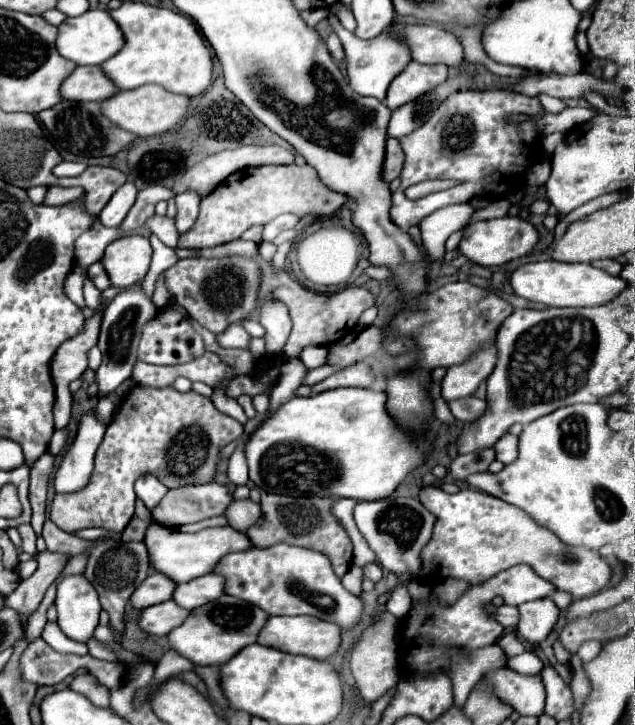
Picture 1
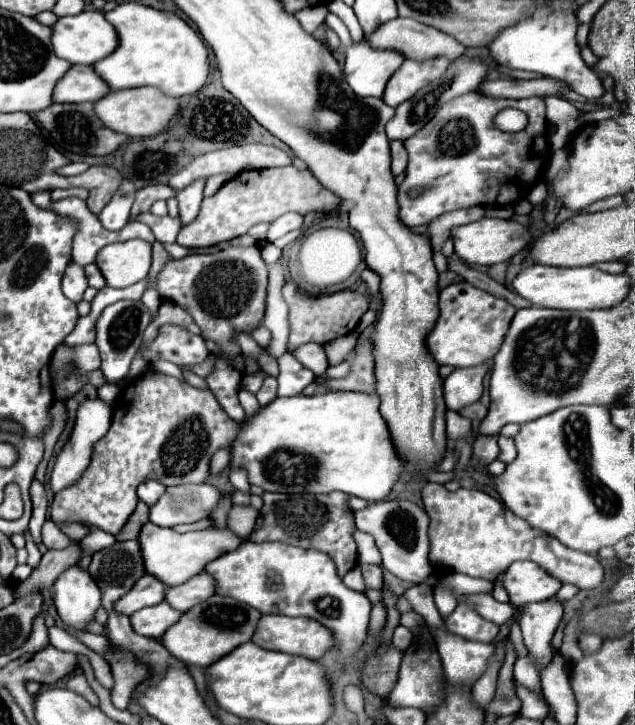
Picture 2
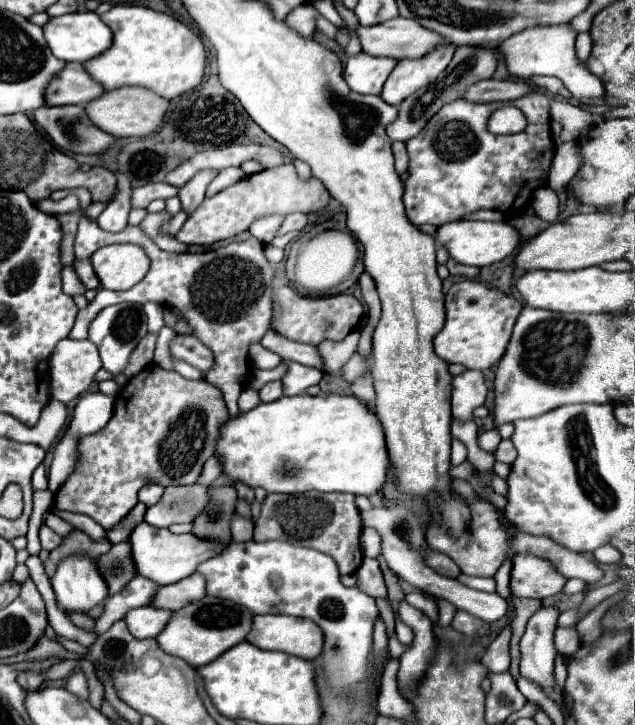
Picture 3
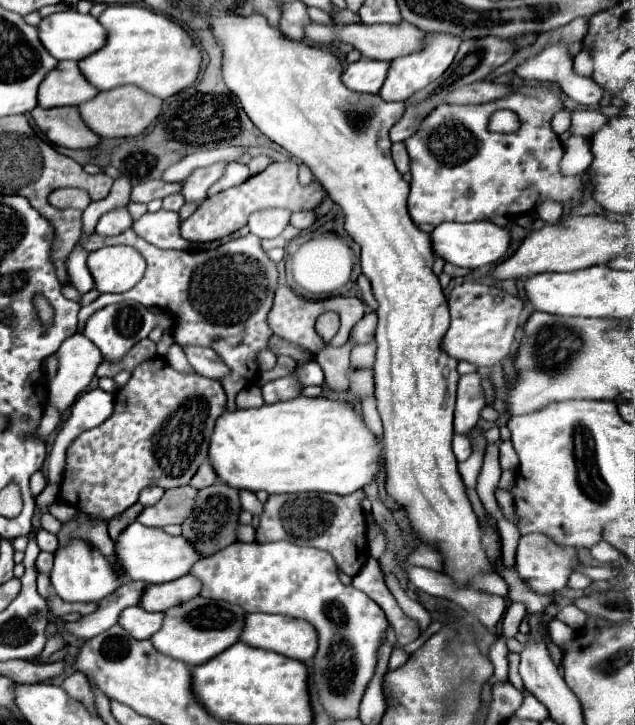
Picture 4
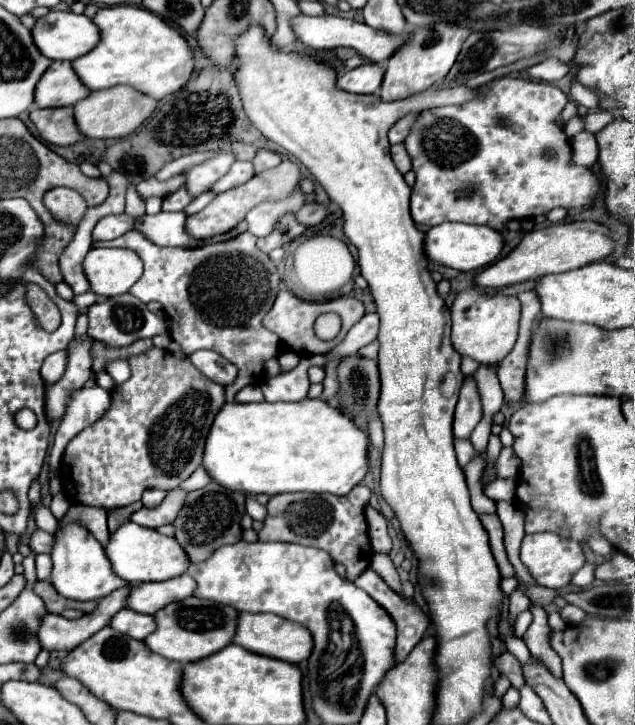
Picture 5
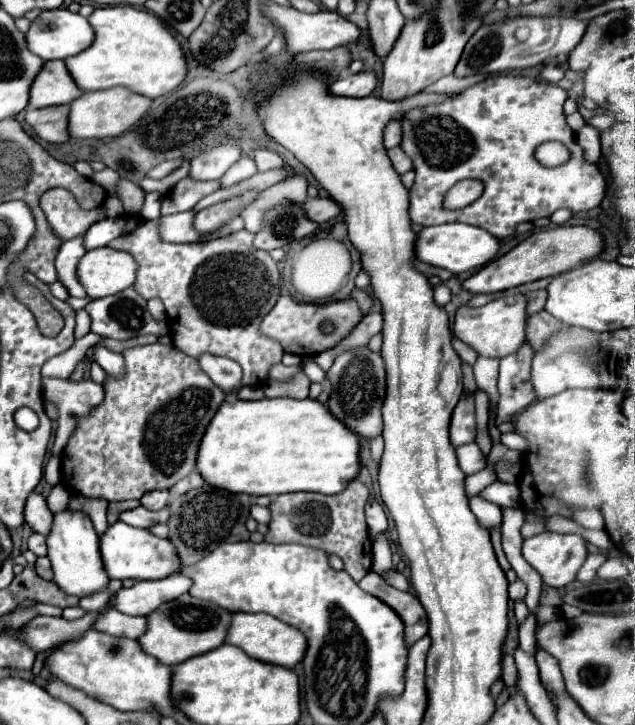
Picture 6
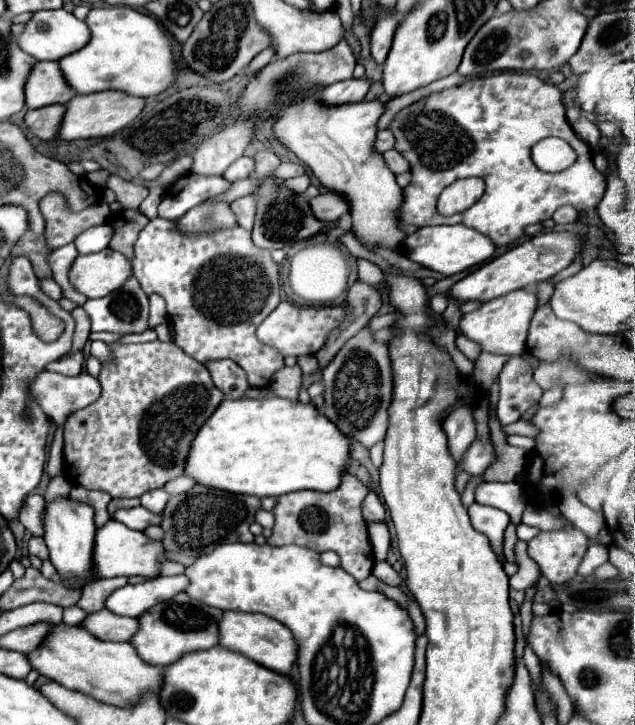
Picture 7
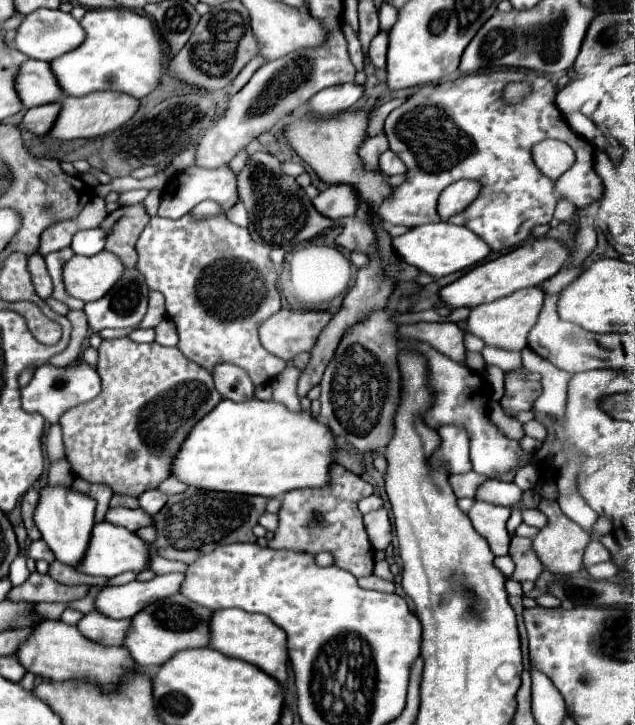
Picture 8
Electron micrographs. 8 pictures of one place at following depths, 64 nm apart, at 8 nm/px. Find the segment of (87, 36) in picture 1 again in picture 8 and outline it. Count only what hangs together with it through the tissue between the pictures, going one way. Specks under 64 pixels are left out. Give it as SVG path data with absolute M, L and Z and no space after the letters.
M40 8L32 14L28 14L24 18L24 22L20 24L18 28L18 34L16 34L16 40L14 40L14 46L24 52L26 56L34 58L34 60L46 60L46 62L52 62L54 58L78 48L86 38L86 32L84 28L80 26L78 20L72 18L72 14L66 14L62 10L46 10L46 8Z

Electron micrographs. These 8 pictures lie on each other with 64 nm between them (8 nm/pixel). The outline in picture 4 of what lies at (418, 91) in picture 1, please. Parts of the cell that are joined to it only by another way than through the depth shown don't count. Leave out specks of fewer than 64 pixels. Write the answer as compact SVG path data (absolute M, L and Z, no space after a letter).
M428 34L424 40L424 50L418 54L410 54L410 56L402 56L390 62L390 72L388 78L380 90L380 96L386 102L402 102L406 98L410 98L414 92L418 92L420 88L426 88L430 82L434 82L436 78L440 78L446 68L452 64L456 52L460 46L460 38L450 36L450 34Z

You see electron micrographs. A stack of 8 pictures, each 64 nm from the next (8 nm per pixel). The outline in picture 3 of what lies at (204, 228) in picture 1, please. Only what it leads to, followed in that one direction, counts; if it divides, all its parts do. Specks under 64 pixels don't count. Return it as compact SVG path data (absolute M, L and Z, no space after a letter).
M286 162L276 168L266 168L256 174L244 176L236 184L224 188L212 198L204 198L200 208L184 222L182 230L178 232L178 240L184 244L196 244L196 246L210 246L214 242L232 238L244 230L250 228L250 224L258 218L272 216L272 214L288 214L288 212L318 212L330 204L330 192L324 188L324 184L316 178L302 180L296 174L296 168L292 162Z

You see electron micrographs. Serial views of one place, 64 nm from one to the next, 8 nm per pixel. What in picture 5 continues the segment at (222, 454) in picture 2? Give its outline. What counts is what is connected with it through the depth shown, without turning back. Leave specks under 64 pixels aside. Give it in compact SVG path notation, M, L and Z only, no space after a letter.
M200 466L188 480L184 480L184 484L180 484L180 488L186 488L188 492L190 490L200 490L200 488L204 488L206 484L210 484L212 482L212 478L208 476L208 472Z

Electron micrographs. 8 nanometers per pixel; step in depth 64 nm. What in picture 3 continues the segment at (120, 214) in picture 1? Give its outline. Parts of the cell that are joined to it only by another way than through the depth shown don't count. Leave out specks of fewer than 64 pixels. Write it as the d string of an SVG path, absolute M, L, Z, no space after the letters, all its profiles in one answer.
M116 172L116 176L118 176L118 192L114 200L98 216L98 226L108 232L122 232L128 224L128 212L130 212L132 184L128 176L124 176L122 172Z

